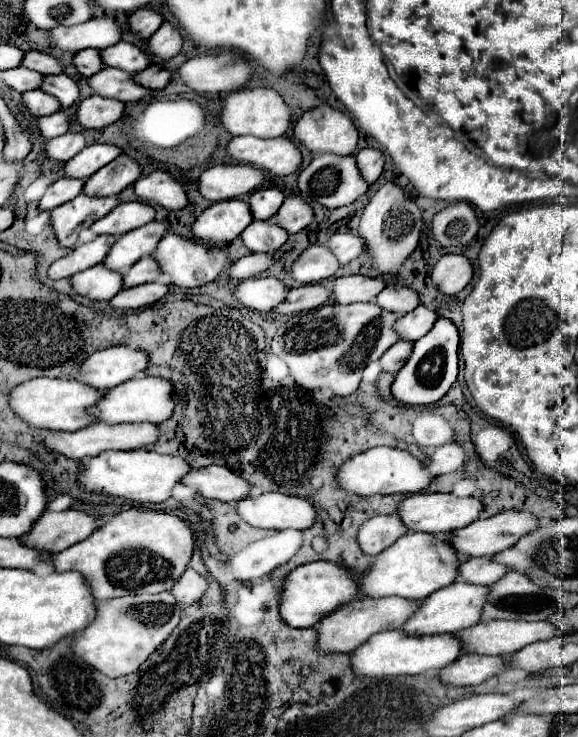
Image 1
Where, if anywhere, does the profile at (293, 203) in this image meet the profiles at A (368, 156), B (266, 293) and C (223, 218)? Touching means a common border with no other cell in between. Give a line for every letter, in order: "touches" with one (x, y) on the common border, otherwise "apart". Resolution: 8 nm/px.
A: apart
B: apart
C: apart

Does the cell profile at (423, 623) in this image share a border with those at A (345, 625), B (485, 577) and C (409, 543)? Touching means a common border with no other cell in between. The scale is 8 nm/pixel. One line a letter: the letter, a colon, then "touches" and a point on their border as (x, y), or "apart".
A: touches (411, 615)
B: touches (473, 583)
C: touches (438, 588)

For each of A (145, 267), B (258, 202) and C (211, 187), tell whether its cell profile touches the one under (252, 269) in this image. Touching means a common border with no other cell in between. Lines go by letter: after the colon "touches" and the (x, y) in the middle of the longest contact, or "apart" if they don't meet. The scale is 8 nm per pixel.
A: apart
B: apart
C: apart

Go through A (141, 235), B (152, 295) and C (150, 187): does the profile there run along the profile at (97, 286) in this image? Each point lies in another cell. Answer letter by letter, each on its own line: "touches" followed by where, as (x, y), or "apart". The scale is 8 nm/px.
A: touches (110, 269)
B: touches (115, 295)
C: apart

